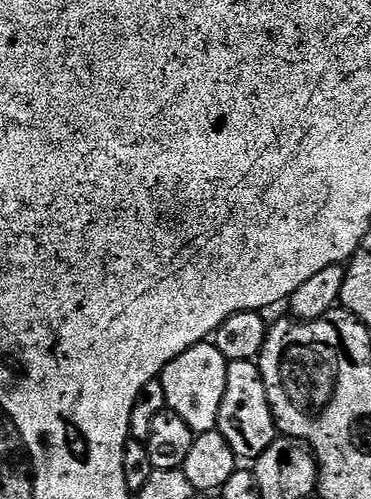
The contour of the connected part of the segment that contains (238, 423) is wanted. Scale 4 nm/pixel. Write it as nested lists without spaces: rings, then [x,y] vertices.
[[[247,359],[229,363],[226,373],[226,393],[222,397],[222,409],[218,413],[216,426],[222,437],[234,449],[237,460],[255,461],[278,437],[276,418],[272,415],[272,406],[262,381],[259,362]]]

